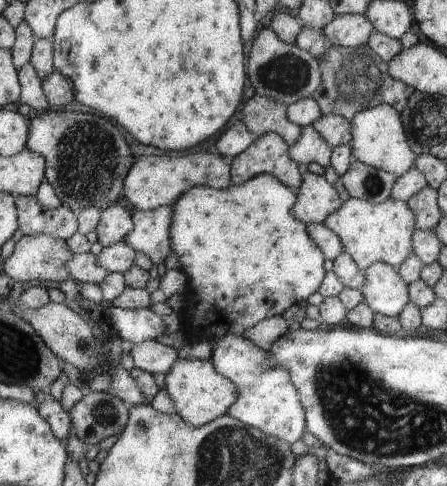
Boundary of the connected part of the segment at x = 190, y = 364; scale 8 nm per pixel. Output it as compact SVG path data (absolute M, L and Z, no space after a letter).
M180 357L165 374L165 388L176 406L175 412L188 424L199 427L226 415L238 400L239 390L229 377L222 376L212 361Z

